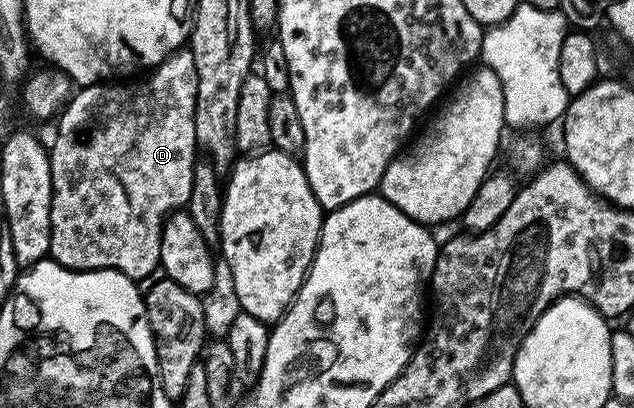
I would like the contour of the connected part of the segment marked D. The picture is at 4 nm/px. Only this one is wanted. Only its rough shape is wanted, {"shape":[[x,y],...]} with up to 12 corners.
{"shape":[[194,53],[81,86],[54,262],[142,281],[198,162]]}

